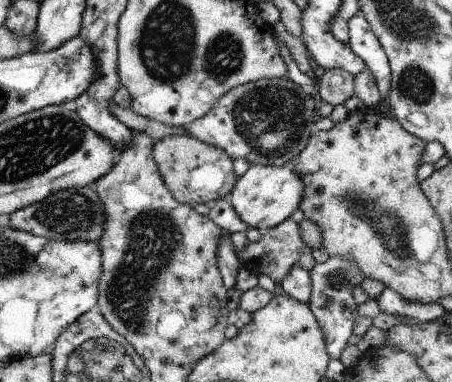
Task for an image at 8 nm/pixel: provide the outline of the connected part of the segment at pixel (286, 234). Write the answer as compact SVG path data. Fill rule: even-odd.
M291 218L284 220L280 225L274 226L272 229L262 231L261 238L257 242L250 242L245 250L236 252L236 254L242 264L247 261L253 262L254 273L257 276L265 274L265 276L269 276L278 285L293 266L298 266L308 271L316 266L311 248L304 241L304 238L301 238L300 224Z

